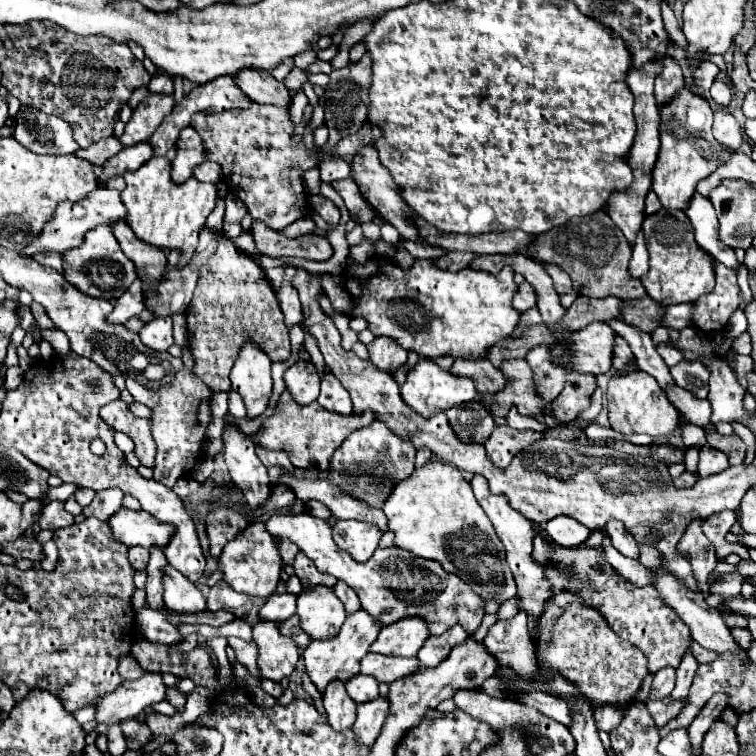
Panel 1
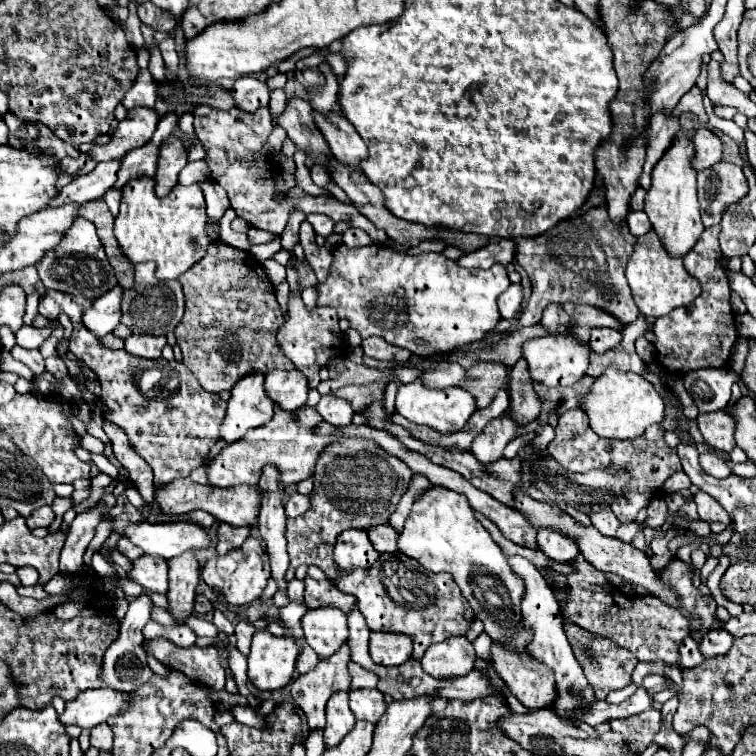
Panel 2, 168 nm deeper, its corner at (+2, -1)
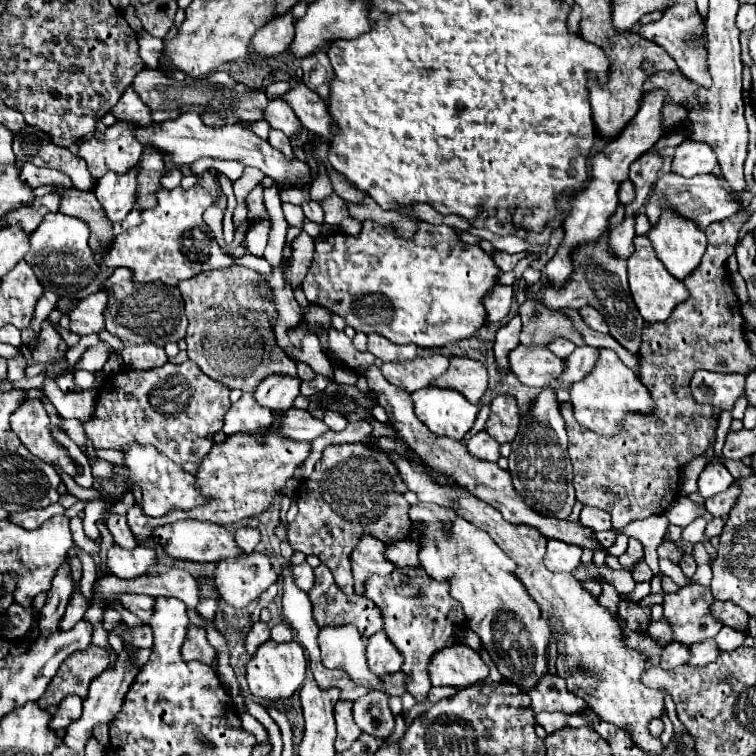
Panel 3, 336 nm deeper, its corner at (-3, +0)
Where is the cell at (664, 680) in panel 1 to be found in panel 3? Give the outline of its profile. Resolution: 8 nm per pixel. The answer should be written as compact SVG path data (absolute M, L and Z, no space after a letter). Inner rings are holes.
M539 713L539 715L535 715L537 723L543 725L543 729L545 729L549 735L555 733L555 731L559 731L561 727L565 727L565 721L567 721L569 717L573 717L573 713Z

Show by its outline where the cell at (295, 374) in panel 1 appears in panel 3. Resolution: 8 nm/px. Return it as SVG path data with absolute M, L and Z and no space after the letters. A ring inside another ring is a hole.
M269 375L255 389L255 399L273 411L289 411L301 395L301 379L285 375Z

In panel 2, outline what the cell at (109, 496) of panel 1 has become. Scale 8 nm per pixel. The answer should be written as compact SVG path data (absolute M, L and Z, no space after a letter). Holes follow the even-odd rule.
M100 502L94 508L78 514L74 518L74 522L70 524L70 532L66 536L66 544L60 554L60 574L70 576L82 568L82 556L84 556L90 540L94 538L96 526L100 524L102 516L108 510L110 510L110 506L106 502Z

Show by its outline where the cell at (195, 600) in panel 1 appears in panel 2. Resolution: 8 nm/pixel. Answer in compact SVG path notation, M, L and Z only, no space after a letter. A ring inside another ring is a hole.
M142 554L132 562L132 570L126 576L146 590L160 594L168 592L168 564L158 554Z

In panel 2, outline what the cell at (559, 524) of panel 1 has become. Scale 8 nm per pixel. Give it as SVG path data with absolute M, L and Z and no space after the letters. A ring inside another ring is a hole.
M540 530L536 536L536 544L548 558L556 562L572 562L578 556L574 542L568 542L568 538L552 534L550 530Z

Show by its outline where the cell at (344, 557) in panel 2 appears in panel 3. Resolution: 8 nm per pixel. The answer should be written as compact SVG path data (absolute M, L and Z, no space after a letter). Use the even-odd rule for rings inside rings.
M361 537L357 549L351 553L351 567L355 577L355 593L363 593L363 583L369 575L387 575L395 569L395 565L383 555L385 543L375 537Z

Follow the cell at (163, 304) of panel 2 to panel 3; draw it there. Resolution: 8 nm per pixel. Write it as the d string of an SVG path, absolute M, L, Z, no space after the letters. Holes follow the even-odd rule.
M117 267L113 275L103 283L109 291L109 303L105 309L105 325L107 331L121 337L125 345L133 343L157 343L167 345L169 341L179 341L185 337L187 329L187 317L183 297L179 293L179 287L169 285L139 285L133 281L133 273L125 267ZM133 295L137 297L133 301ZM159 319L159 321L151 321Z

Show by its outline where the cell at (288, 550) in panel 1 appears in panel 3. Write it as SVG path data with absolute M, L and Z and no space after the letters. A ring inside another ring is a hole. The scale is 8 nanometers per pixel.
M345 443L345 445L329 445L323 451L323 457L317 461L315 471L309 479L305 479L299 487L299 513L295 521L289 525L289 545L293 551L301 551L305 555L315 555L327 565L335 577L335 583L345 595L353 593L353 575L349 553L357 545L361 535L371 535L381 539L383 543L401 541L409 537L411 521L409 521L409 503L405 501L405 491L409 487L401 481L397 467L389 461L385 453L379 449L369 449L367 443Z

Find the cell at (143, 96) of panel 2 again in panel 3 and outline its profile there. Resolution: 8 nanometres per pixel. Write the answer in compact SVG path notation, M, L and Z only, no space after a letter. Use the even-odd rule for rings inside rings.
M133 87L125 89L123 97L111 109L111 113L121 121L137 121L139 125L151 125L153 123L149 105L145 105L141 101L141 97L137 97L137 93L133 93Z

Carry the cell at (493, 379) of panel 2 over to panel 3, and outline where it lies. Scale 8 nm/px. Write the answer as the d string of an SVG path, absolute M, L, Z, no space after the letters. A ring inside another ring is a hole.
M451 357L449 371L443 377L437 377L433 385L455 389L477 405L487 391L487 379L487 367L481 361L469 357Z

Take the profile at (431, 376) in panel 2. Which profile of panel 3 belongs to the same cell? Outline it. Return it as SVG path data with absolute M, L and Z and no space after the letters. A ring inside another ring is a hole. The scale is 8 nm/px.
M447 355L417 357L413 361L405 361L405 363L383 363L383 367L381 367L383 377L389 383L393 383L409 393L429 387L437 377L441 377L445 373L445 369L449 369Z

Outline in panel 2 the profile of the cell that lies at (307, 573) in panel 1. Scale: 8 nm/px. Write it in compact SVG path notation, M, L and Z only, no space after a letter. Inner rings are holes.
M310 566L304 582L306 582L304 604L308 608L316 610L316 608L322 608L322 606L336 606L344 614L350 614L356 608L356 598L340 592L332 582L328 582L328 578L324 576L324 572L320 568Z

